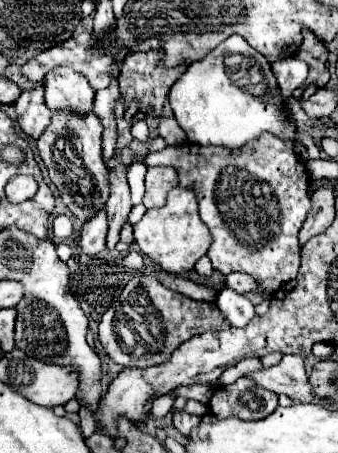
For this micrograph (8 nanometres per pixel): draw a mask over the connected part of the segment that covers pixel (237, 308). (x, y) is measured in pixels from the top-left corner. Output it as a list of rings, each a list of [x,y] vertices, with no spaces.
[[[223,288],[217,296],[217,306],[219,310],[223,312],[225,320],[231,324],[231,326],[237,326],[237,328],[245,328],[251,318],[255,316],[255,308],[253,304],[243,296],[243,294],[237,294],[235,290],[231,288]]]

